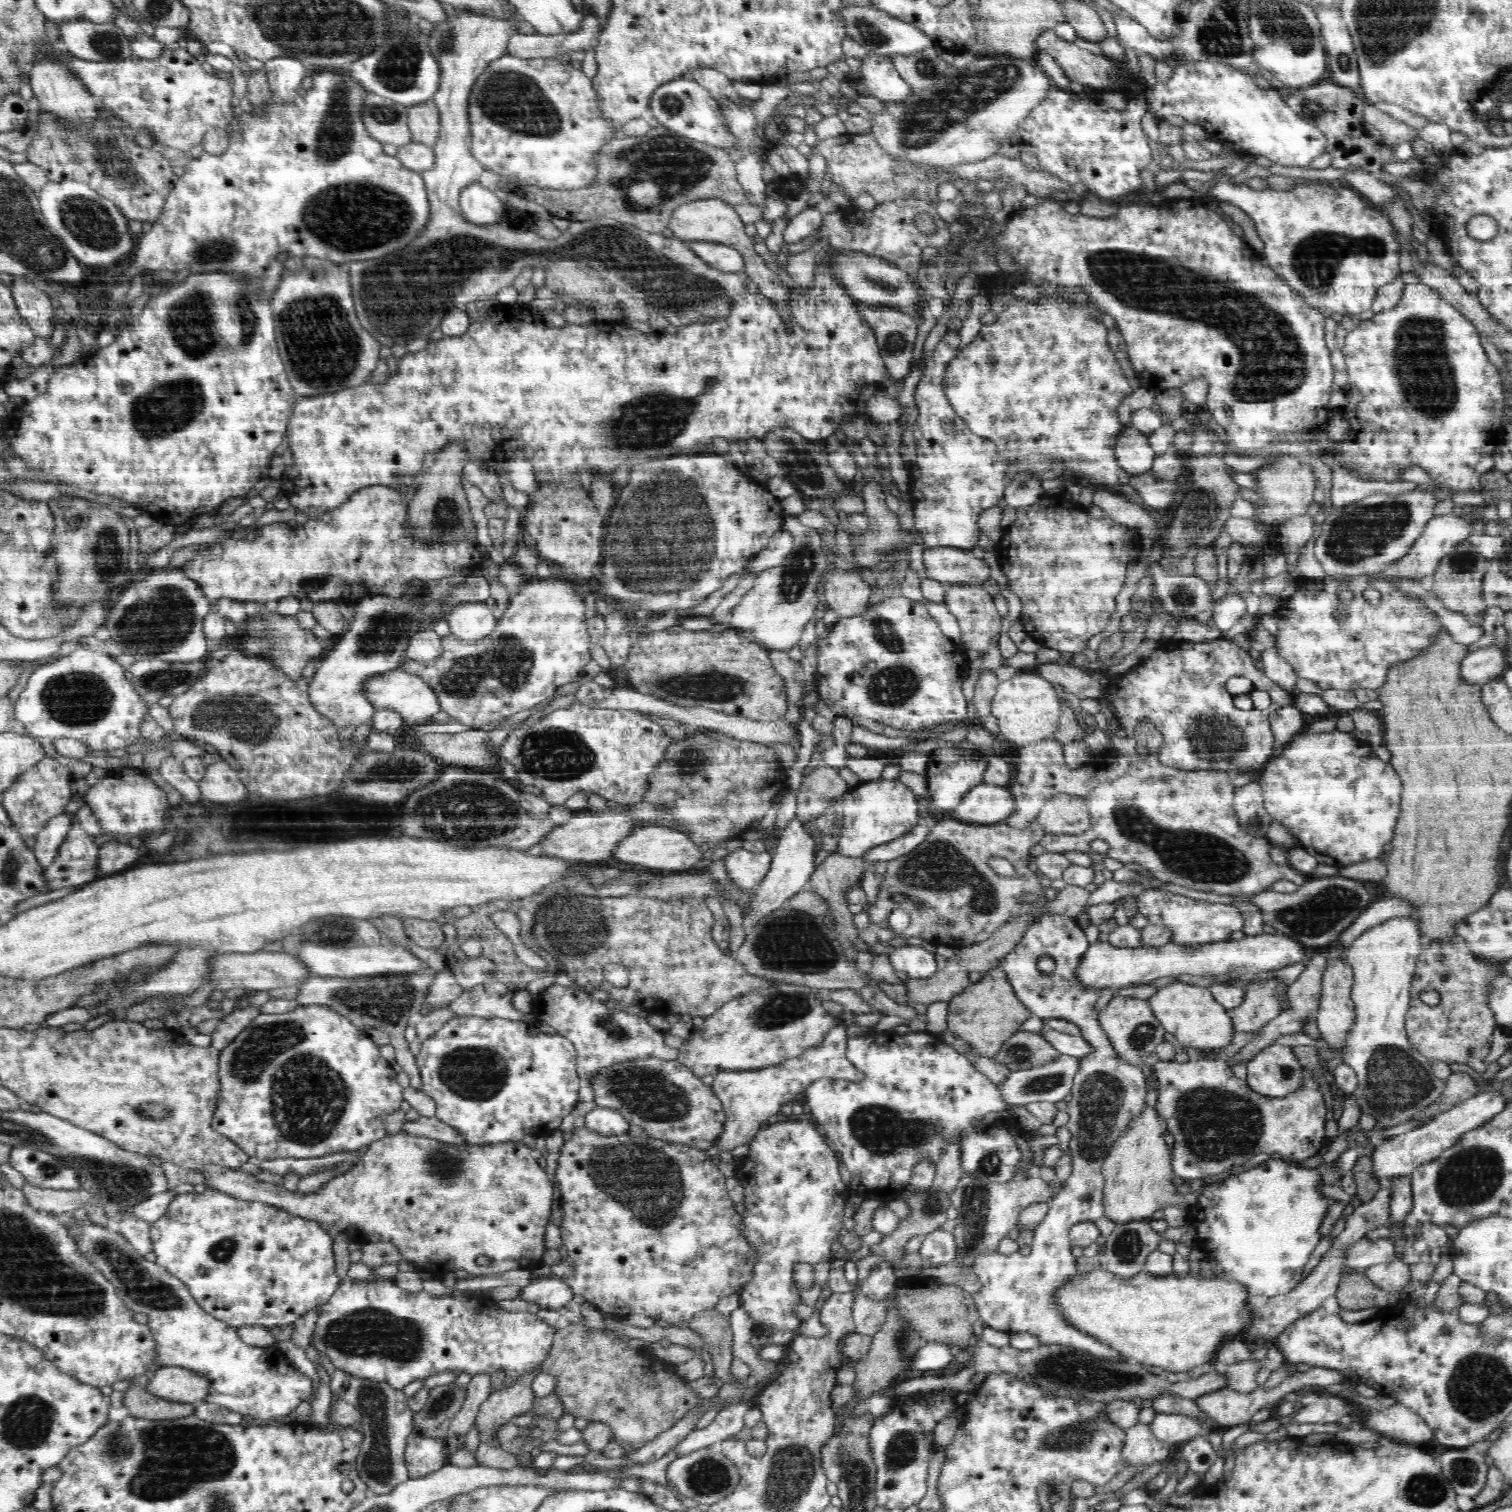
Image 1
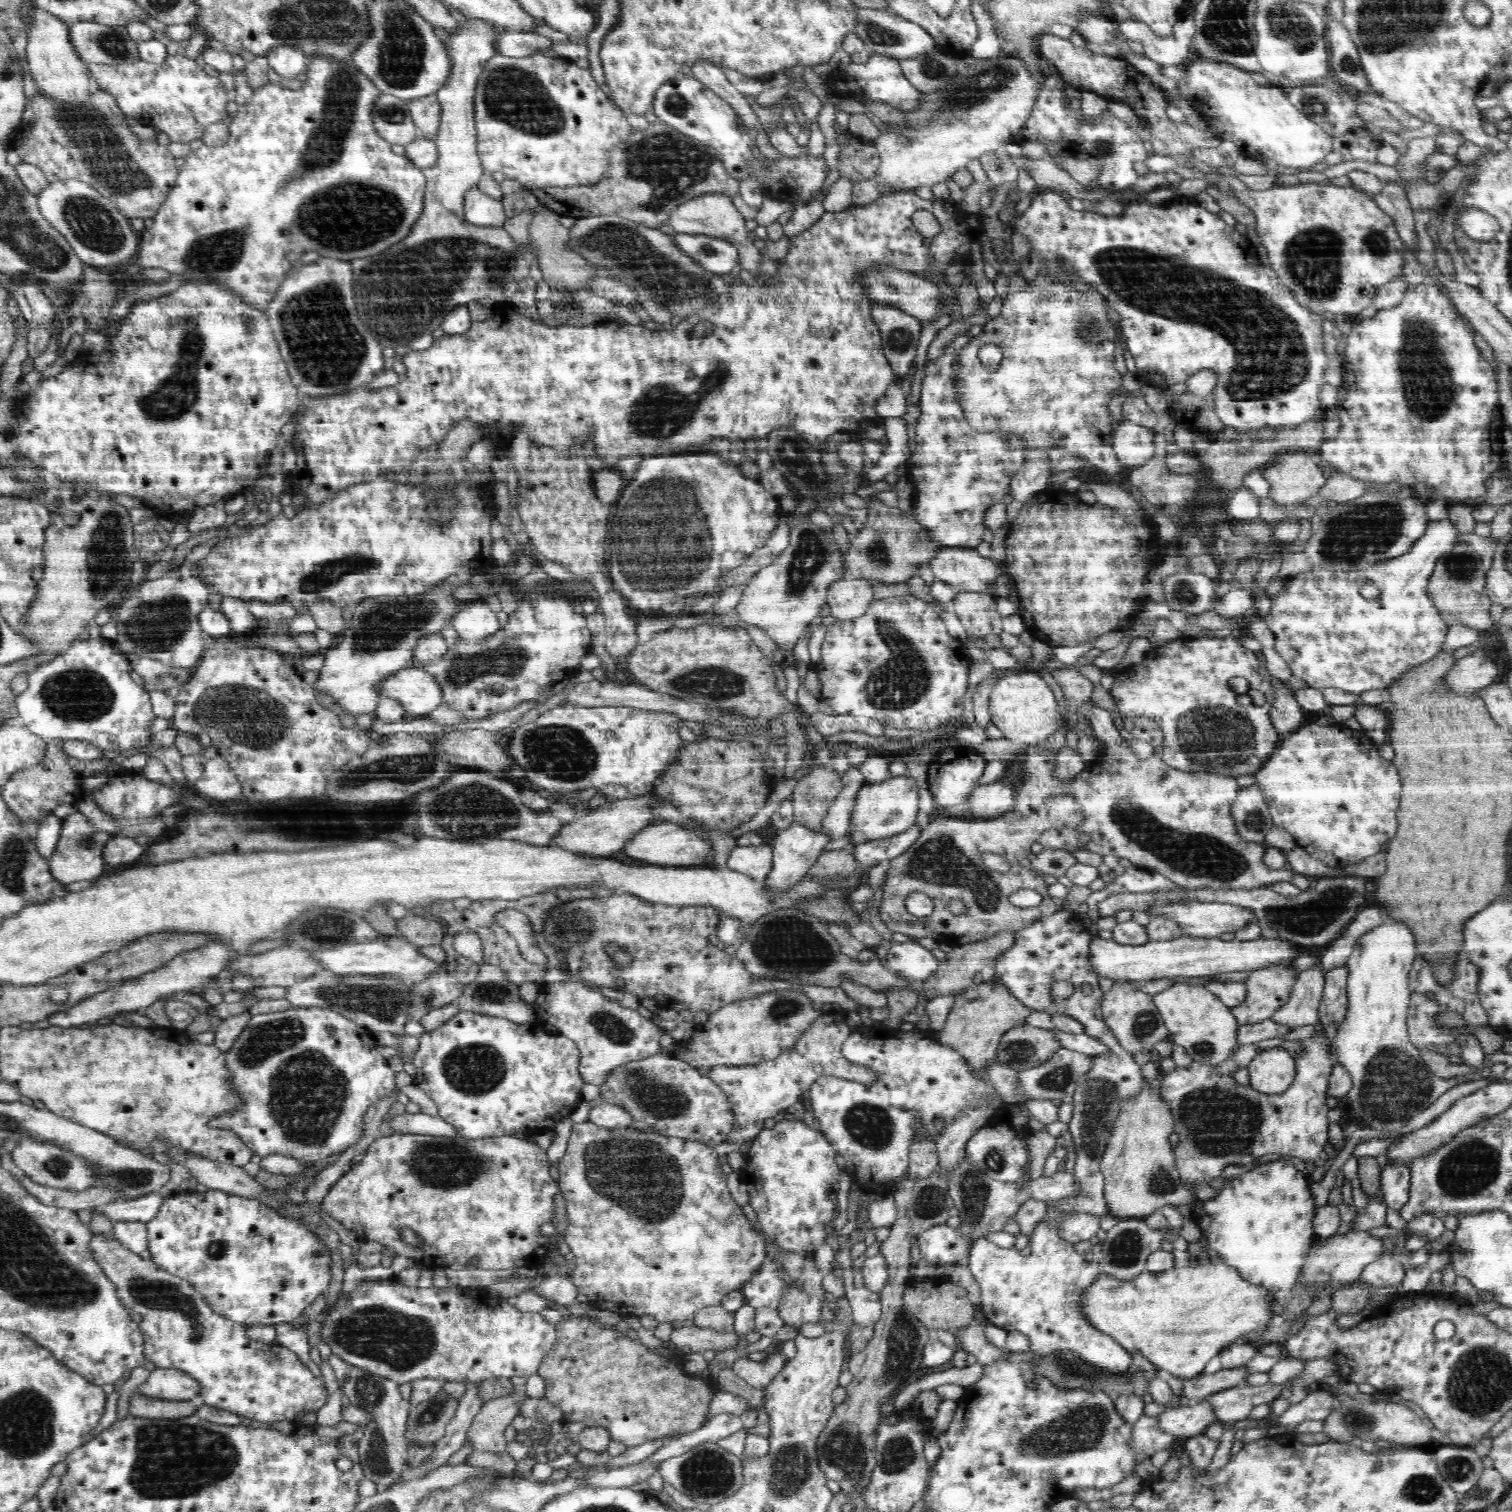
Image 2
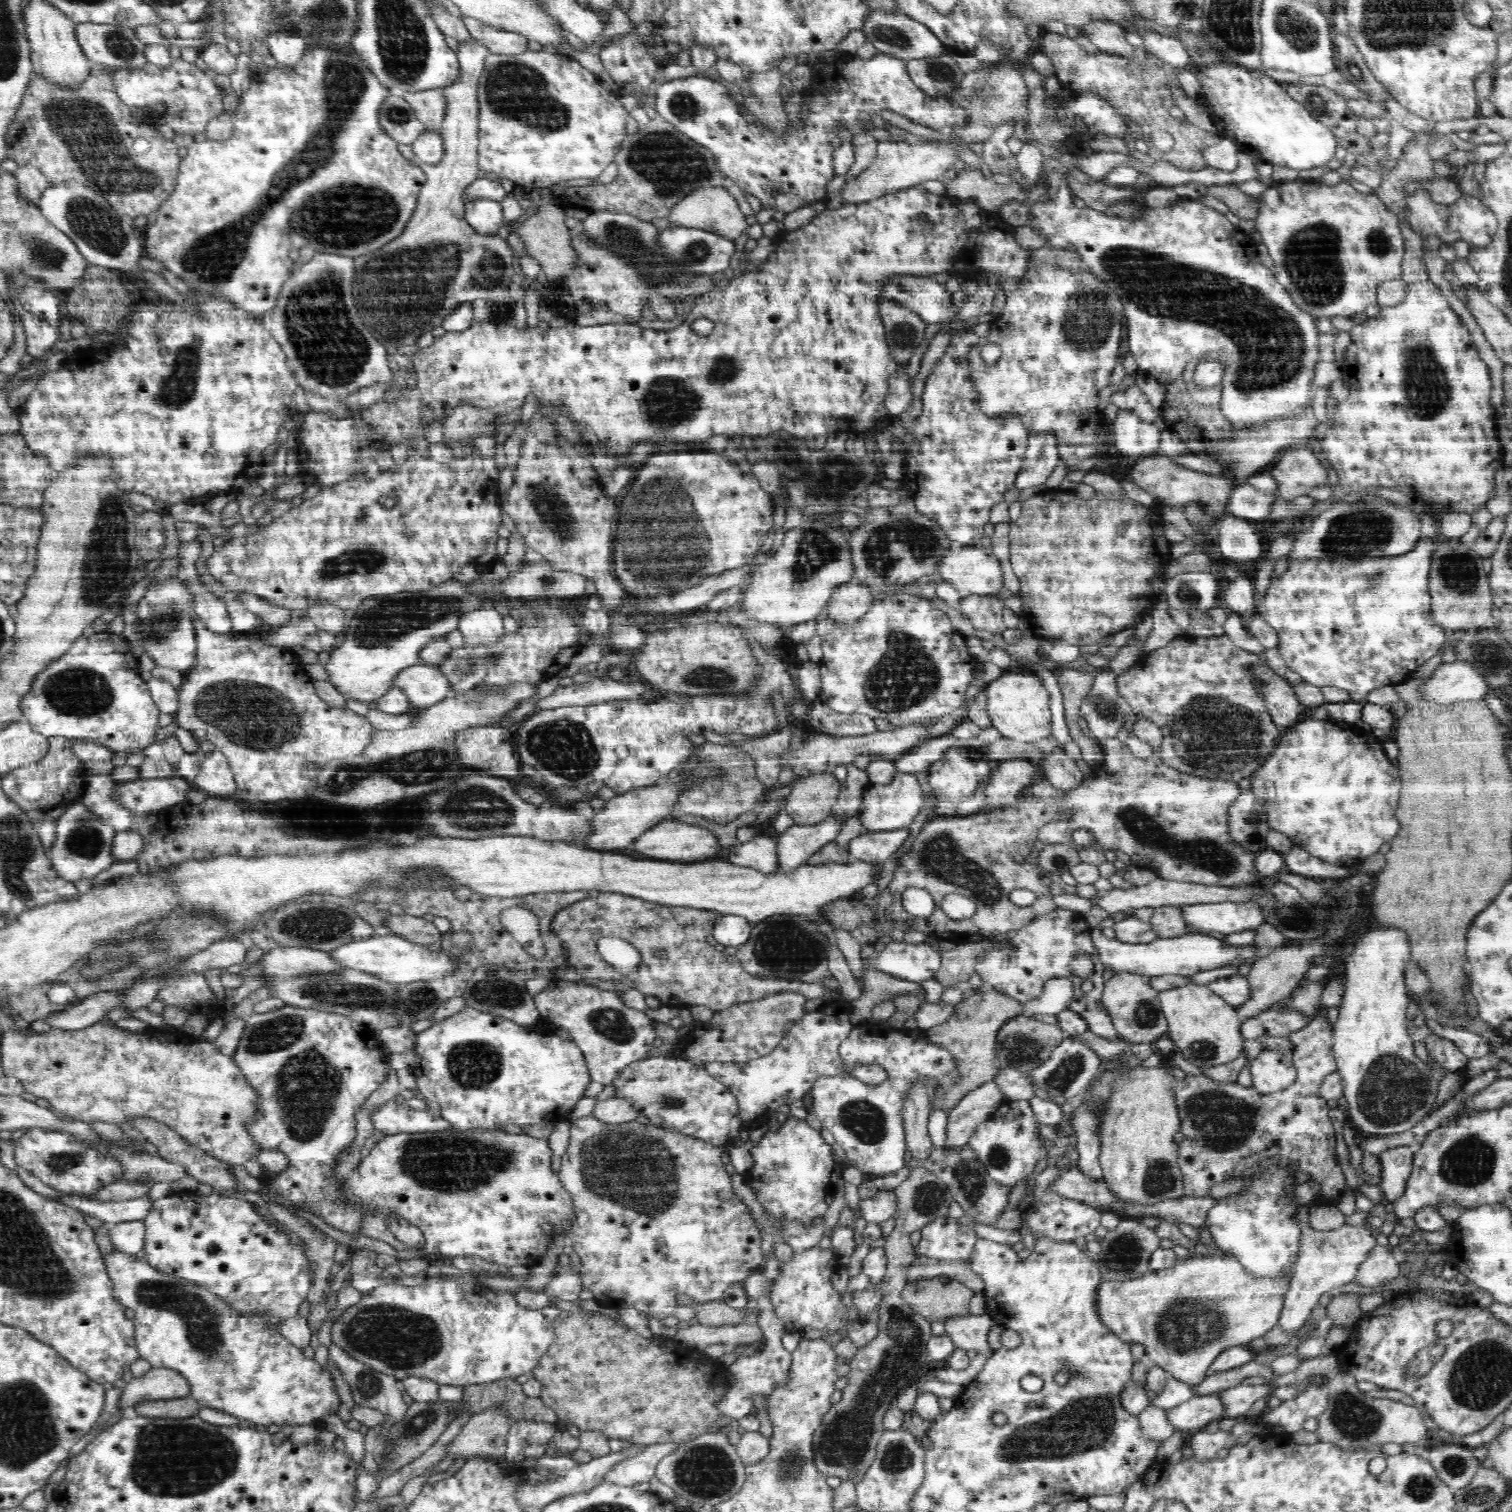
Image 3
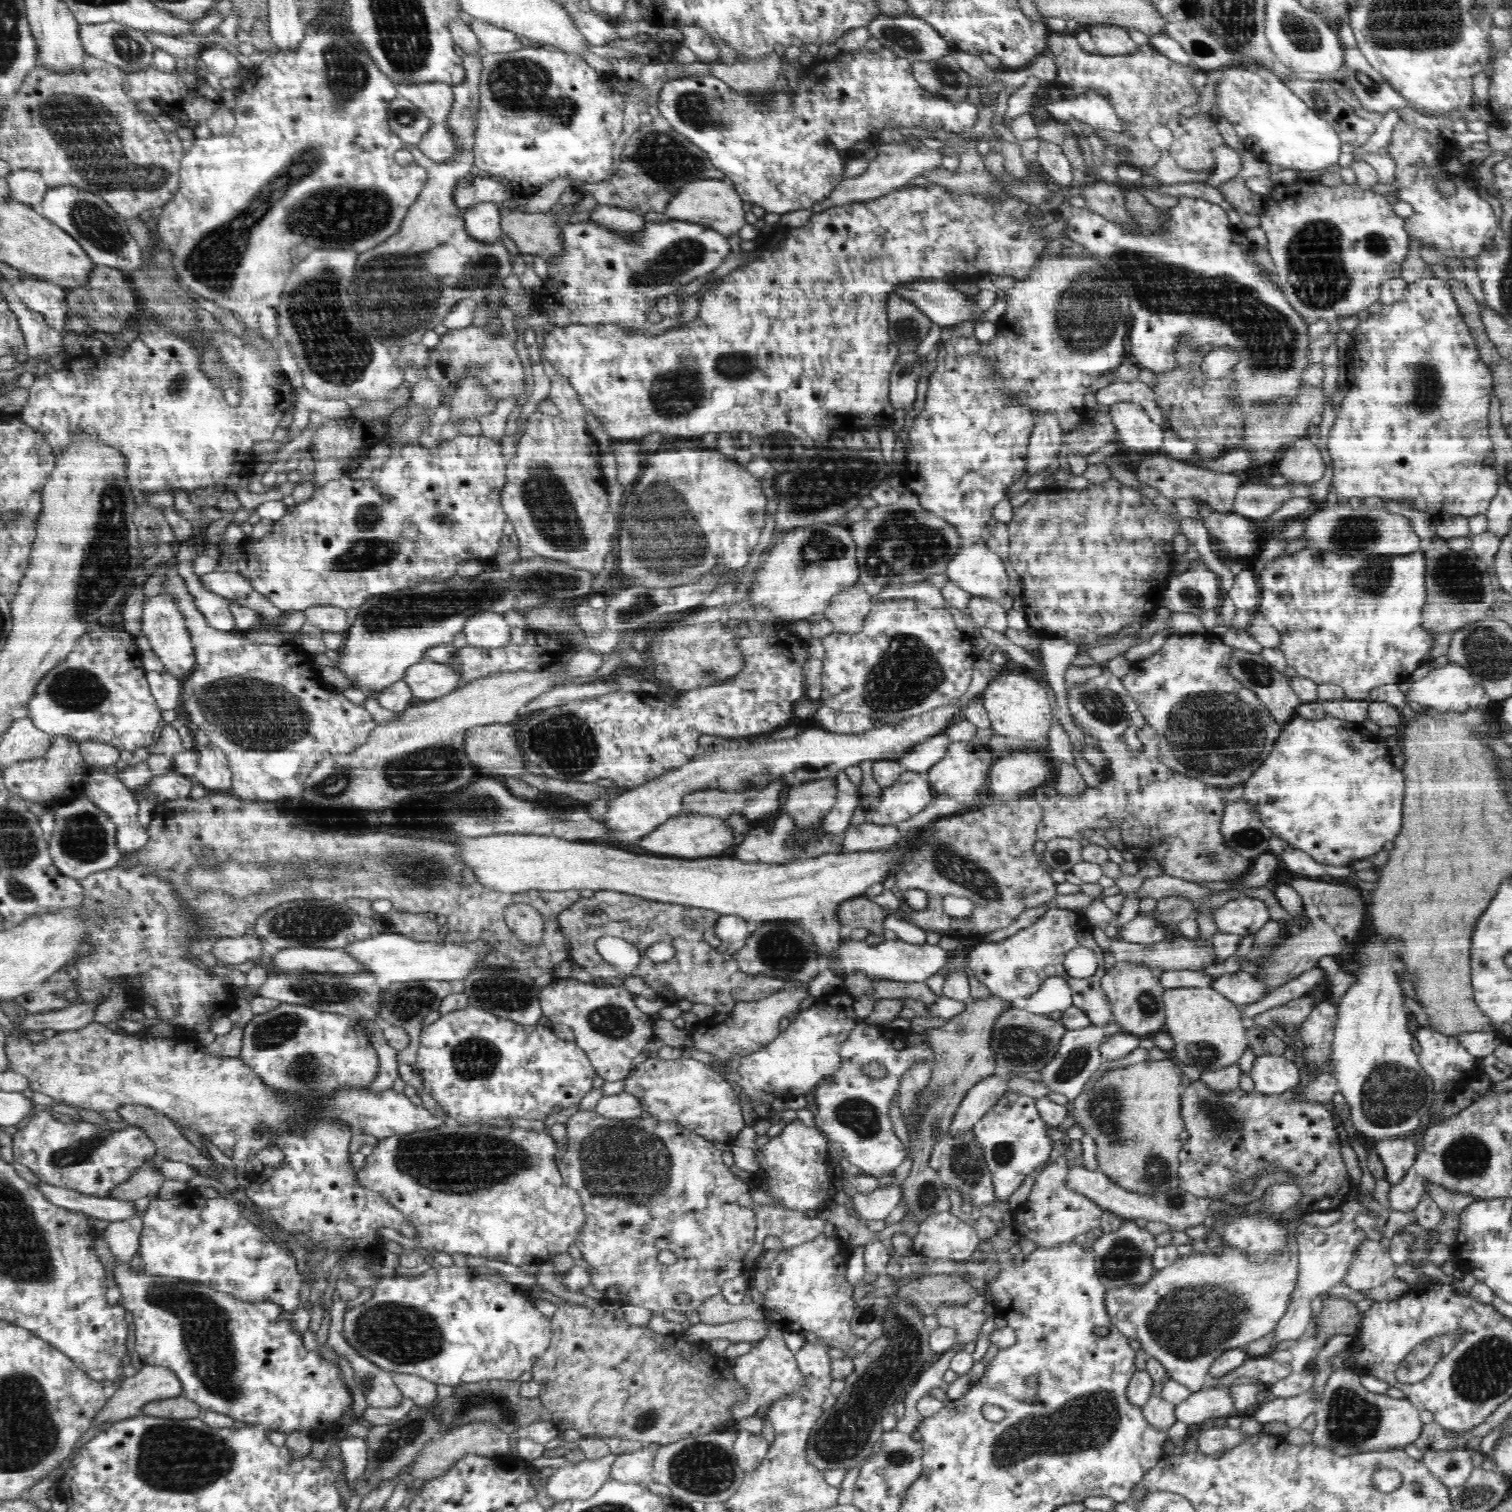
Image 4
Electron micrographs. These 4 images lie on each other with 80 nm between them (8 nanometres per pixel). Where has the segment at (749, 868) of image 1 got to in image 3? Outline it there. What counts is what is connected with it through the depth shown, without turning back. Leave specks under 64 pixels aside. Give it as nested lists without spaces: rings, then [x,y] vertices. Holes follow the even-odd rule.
[[[756,835],[754,840],[734,846],[726,860],[730,864],[749,866],[760,872],[775,872],[777,868],[777,839]]]

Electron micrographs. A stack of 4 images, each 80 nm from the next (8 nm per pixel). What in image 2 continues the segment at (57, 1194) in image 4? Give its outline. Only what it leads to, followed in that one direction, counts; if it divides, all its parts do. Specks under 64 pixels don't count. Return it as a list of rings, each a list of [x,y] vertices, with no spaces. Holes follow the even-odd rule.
[[[153,1192],[138,1196],[134,1200],[116,1200],[108,1204],[94,1206],[91,1210],[104,1214],[113,1223],[118,1221],[150,1222],[160,1212],[165,1198]]]

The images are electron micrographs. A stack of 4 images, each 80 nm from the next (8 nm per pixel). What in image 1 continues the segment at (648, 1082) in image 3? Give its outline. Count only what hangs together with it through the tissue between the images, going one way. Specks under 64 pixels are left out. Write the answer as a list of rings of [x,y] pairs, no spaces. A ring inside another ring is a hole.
[[[646,1057],[612,1064],[593,1074],[591,1086],[597,1106],[619,1112],[628,1125],[642,1128],[646,1137],[707,1150],[726,1128],[726,1114],[710,1081],[698,1078],[677,1060]]]

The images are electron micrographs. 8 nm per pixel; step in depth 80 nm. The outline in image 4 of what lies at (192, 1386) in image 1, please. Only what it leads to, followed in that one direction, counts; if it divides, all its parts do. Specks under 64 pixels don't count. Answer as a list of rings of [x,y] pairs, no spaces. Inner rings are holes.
[[[145,1365],[134,1376],[123,1377],[122,1384],[119,1389],[113,1390],[107,1399],[107,1402],[94,1416],[93,1425],[104,1425],[110,1422],[124,1420],[141,1414],[141,1408],[152,1401],[176,1398],[182,1395],[182,1383],[178,1380],[178,1376],[169,1368],[154,1365]]]

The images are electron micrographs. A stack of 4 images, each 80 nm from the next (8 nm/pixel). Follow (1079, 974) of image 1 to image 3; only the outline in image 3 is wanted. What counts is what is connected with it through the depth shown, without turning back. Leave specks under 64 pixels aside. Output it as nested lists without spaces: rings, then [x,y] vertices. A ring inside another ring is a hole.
[[[1097,927],[1091,928],[1093,945],[1099,961],[1112,972],[1133,972],[1143,976],[1156,977],[1166,974],[1192,976],[1203,970],[1224,968],[1224,966],[1242,966],[1246,960],[1258,958],[1254,945],[1228,945],[1204,933],[1189,933],[1172,938],[1157,938],[1148,944],[1130,944],[1120,942],[1117,938],[1108,939]]]

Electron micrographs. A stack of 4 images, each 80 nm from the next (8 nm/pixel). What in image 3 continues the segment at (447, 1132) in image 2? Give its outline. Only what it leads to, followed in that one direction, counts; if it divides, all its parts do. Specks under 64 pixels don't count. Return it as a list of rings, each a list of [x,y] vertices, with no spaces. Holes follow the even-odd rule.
[[[394,1100],[376,1108],[372,1121],[376,1131],[386,1135],[406,1133],[414,1136],[418,1132],[448,1131],[452,1128],[444,1118],[434,1118],[428,1111],[414,1110],[406,1103],[398,1105]]]

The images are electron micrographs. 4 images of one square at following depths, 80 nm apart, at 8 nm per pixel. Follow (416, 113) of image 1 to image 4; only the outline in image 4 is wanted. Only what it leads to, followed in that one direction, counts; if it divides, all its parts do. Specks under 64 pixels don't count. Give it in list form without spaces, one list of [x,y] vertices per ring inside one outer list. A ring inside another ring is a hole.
[[[444,83],[406,84],[398,85],[397,92],[410,103],[414,104],[421,114],[431,120],[431,124],[445,122],[454,104],[454,86]]]

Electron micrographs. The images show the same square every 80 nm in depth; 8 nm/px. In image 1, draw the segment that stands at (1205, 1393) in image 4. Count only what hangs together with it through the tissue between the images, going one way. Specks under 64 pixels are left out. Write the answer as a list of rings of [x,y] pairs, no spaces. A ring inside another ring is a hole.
[[[1156,1413],[1149,1420],[1149,1425],[1155,1438],[1170,1445],[1205,1434],[1203,1422],[1199,1418],[1183,1414]]]

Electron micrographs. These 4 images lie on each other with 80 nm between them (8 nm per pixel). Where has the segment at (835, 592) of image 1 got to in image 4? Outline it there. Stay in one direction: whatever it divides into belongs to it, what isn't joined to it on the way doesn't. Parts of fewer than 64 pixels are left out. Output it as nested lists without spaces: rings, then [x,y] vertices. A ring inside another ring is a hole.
[[[859,584],[835,594],[823,610],[826,619],[842,633],[858,632],[876,601]]]

